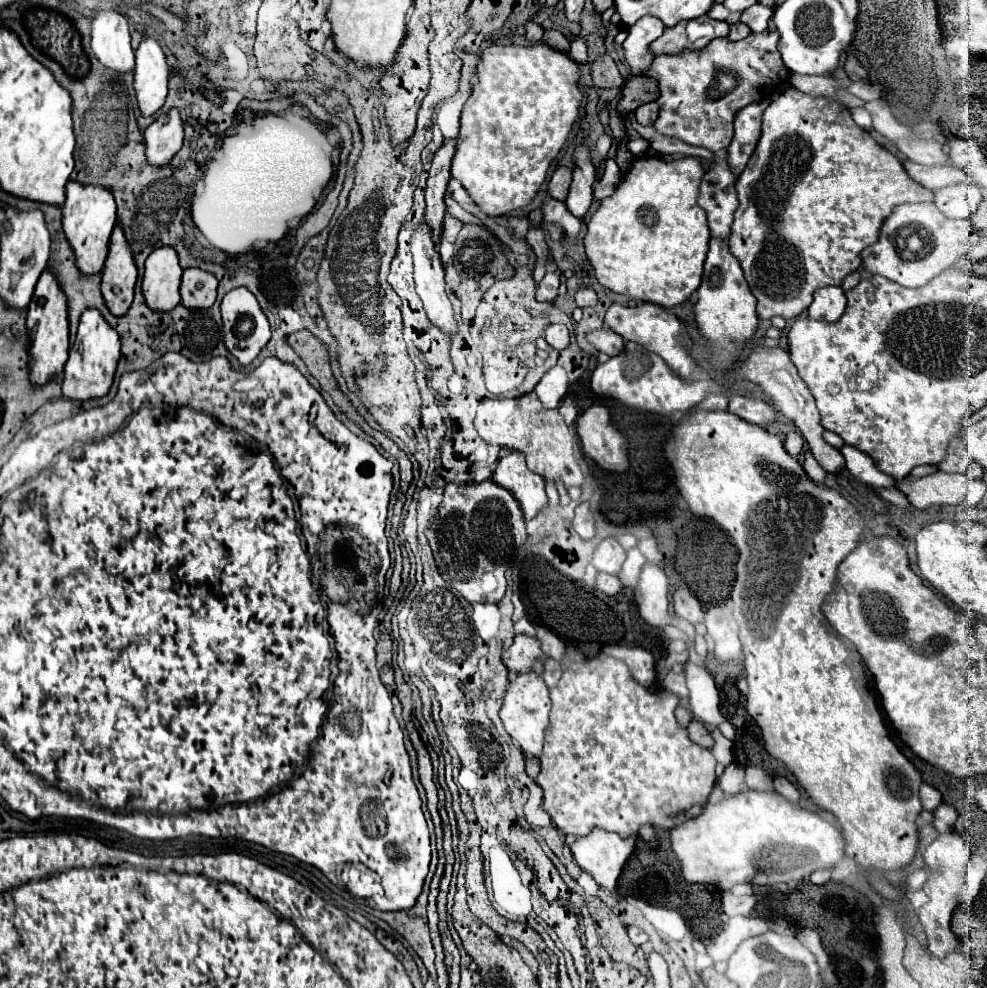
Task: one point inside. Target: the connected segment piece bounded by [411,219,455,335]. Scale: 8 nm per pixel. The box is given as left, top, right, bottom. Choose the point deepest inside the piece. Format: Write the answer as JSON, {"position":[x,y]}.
{"position":[429,274]}

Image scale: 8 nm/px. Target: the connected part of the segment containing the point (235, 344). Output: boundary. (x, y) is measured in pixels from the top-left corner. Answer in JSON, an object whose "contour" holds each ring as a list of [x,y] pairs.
{"contour":[[[235,287],[231,289],[221,303],[221,315],[223,315],[223,333],[225,333],[225,345],[227,349],[239,359],[241,365],[249,365],[259,351],[265,347],[265,343],[271,337],[269,321],[265,313],[259,309],[259,303],[255,295],[247,287]]]}

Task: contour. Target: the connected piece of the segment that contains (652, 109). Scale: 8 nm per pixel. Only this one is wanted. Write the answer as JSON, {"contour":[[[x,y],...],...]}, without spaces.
{"contour":[[[645,103],[635,111],[635,119],[639,125],[653,125],[655,119],[659,117],[659,105],[653,103]]]}

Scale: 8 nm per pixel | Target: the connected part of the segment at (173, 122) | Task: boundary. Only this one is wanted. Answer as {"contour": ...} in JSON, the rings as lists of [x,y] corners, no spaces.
{"contour":[[[171,107],[165,115],[159,115],[145,129],[147,159],[153,165],[165,165],[183,145],[183,119],[177,107]]]}

